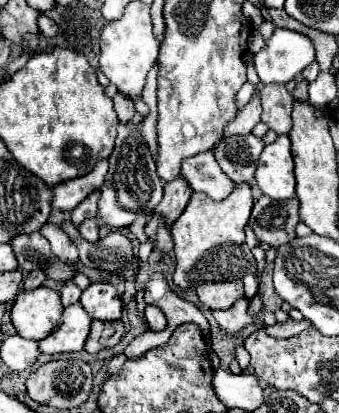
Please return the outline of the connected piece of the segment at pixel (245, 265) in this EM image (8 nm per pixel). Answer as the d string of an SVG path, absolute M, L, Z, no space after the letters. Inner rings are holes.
M247 183L235 185L235 191L223 201L213 201L205 193L193 193L187 209L171 225L177 259L173 281L179 289L185 291L197 283L233 281L257 273L257 261L245 243L245 225L249 221L251 209L253 193L251 185Z

